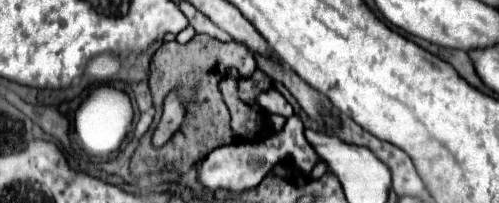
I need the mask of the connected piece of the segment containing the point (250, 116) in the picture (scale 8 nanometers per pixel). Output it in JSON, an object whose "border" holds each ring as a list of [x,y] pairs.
{"border":[[[256,70],[250,78],[224,78],[218,86],[232,116],[232,130],[240,136],[240,140],[258,140],[268,130],[268,124],[262,114],[264,110],[256,104],[256,94],[272,88],[272,80],[262,70]]]}

